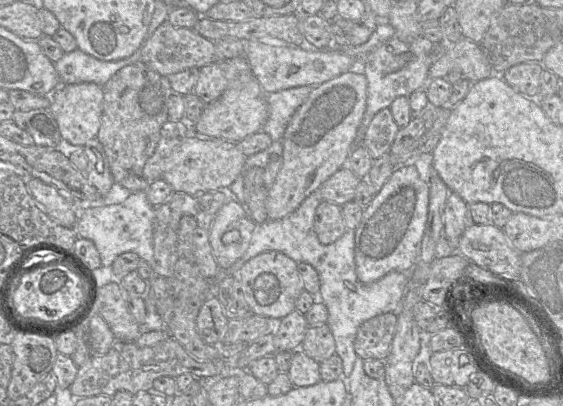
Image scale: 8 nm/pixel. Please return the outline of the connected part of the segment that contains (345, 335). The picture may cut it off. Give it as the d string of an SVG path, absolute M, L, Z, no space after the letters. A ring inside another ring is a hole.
M319 188L284 218L268 219L257 225L245 254L229 269L222 270L221 276L237 275L247 261L268 251L282 252L297 263L304 262L312 265L319 276L317 299L327 307L326 324L335 340L335 352L342 360L342 378L348 378L358 357L354 349L358 328L365 321L378 315L398 311L409 285L409 273L392 271L375 282L367 284L360 282L355 264L355 230L347 229L338 240L328 245L322 244L316 235L314 217L316 208L322 201Z

